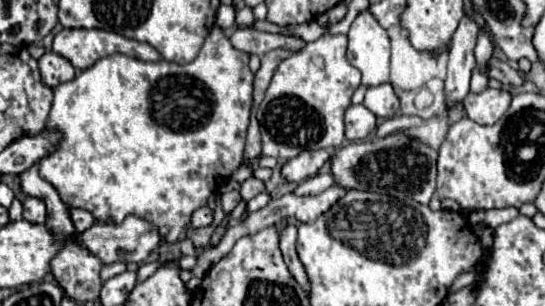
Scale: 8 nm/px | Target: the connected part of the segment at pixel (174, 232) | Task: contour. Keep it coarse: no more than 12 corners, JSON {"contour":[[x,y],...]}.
{"contour":[[111,54],[55,88],[39,176],[163,242],[241,166],[249,54]]}

